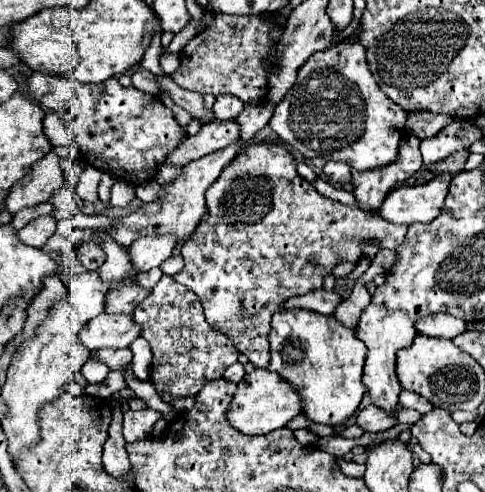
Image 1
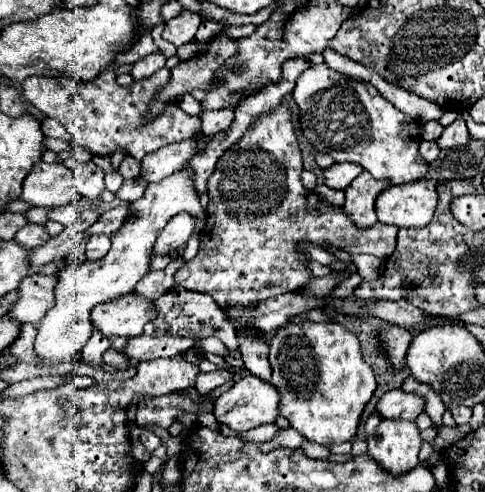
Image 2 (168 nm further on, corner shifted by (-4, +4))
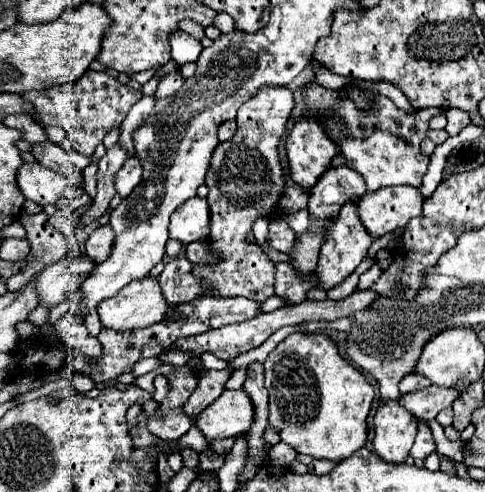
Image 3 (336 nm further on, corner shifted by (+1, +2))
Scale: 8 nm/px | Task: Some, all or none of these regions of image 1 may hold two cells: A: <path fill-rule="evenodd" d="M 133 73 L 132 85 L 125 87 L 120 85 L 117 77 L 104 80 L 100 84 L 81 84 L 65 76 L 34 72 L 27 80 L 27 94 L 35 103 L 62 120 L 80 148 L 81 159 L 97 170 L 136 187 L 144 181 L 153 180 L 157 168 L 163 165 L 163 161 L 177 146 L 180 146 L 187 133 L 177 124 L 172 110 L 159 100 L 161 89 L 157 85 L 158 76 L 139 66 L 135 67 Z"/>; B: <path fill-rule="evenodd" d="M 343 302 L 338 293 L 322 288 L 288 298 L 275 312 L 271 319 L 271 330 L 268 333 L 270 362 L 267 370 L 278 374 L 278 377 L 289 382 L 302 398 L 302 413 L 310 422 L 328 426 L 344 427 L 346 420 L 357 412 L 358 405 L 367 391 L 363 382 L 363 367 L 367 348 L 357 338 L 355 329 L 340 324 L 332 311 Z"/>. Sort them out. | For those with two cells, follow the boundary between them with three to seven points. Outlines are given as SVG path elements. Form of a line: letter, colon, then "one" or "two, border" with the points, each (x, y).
A: two, border (131, 85), (144, 92), (157, 96)
B: two, border (279, 311), (281, 309), (300, 307), (330, 315)

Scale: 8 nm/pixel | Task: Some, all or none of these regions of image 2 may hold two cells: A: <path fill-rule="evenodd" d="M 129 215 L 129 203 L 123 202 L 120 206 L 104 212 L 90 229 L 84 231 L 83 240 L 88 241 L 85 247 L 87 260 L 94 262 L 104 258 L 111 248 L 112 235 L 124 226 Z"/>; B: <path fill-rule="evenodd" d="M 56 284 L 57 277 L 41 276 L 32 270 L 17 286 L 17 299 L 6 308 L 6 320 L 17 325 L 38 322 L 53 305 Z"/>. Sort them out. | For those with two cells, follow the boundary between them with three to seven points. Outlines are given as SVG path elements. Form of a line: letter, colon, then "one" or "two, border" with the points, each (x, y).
A: two, border (110, 239), (104, 233), (98, 233), (92, 235), (88, 240)
B: one

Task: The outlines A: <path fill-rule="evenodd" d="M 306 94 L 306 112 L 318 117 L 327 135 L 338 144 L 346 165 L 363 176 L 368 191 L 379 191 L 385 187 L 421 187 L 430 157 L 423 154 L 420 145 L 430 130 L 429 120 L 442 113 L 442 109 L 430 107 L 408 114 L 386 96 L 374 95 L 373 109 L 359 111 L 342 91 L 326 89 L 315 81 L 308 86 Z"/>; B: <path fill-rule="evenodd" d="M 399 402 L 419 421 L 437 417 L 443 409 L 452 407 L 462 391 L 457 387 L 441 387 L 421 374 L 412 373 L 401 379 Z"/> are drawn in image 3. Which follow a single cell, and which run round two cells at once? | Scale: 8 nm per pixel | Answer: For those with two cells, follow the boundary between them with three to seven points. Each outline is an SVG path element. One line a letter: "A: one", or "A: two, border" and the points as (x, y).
A: one
B: two, border (431, 385), (416, 390), (402, 395)

